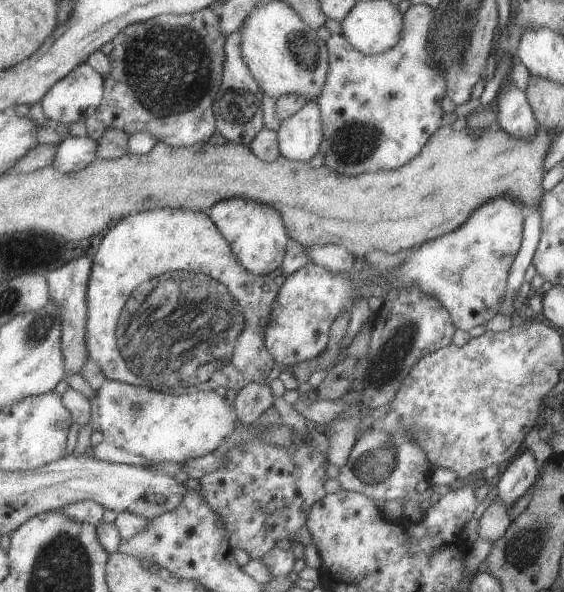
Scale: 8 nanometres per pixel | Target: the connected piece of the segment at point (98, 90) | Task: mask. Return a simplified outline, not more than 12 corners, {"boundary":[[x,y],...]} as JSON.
{"boundary":[[81,64],[45,95],[52,123],[86,122],[100,109],[106,79]]}

